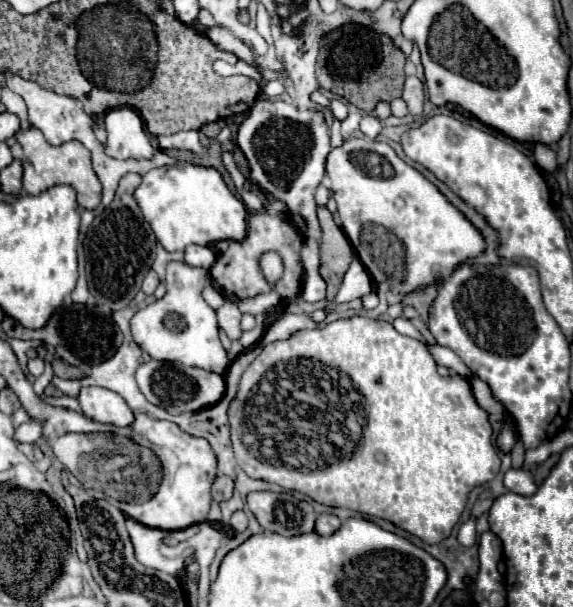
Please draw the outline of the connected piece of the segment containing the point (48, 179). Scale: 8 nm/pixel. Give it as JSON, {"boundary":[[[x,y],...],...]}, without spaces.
{"boundary":[[[30,128],[30,130],[20,130],[16,134],[16,140],[22,144],[24,148],[24,156],[22,156],[22,164],[24,164],[24,180],[22,186],[26,190],[26,194],[38,196],[40,192],[44,192],[46,188],[52,188],[56,184],[70,184],[76,190],[78,196],[78,204],[86,210],[94,210],[100,204],[100,196],[102,196],[102,184],[96,176],[96,172],[92,170],[92,160],[90,160],[90,152],[84,148],[84,144],[80,144],[78,140],[70,140],[66,144],[60,146],[50,146],[46,142],[46,138],[42,136],[40,130]]]}

